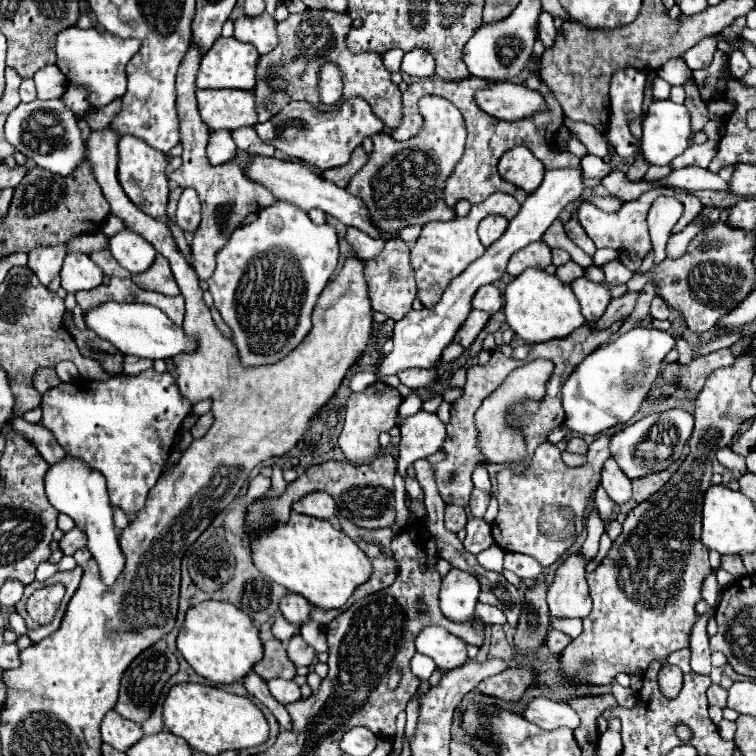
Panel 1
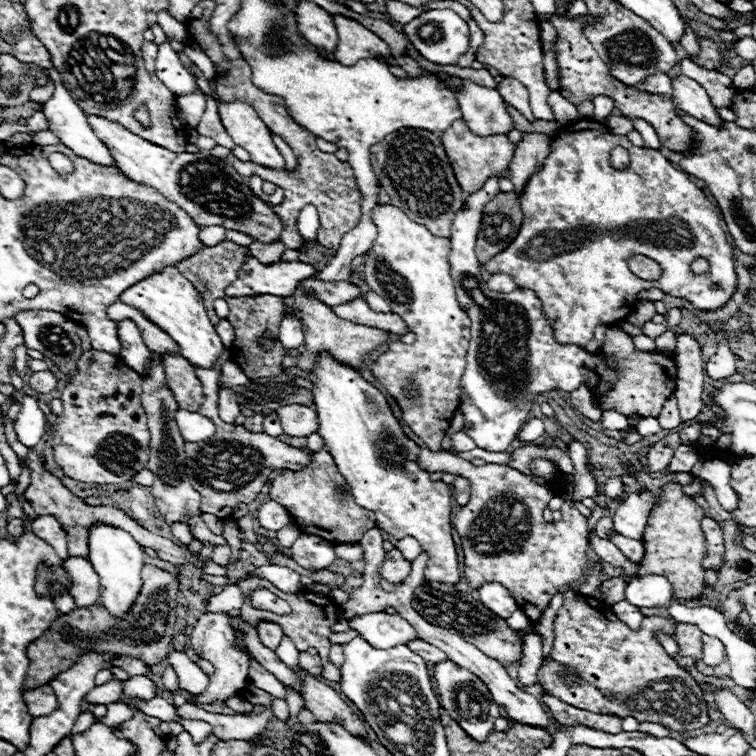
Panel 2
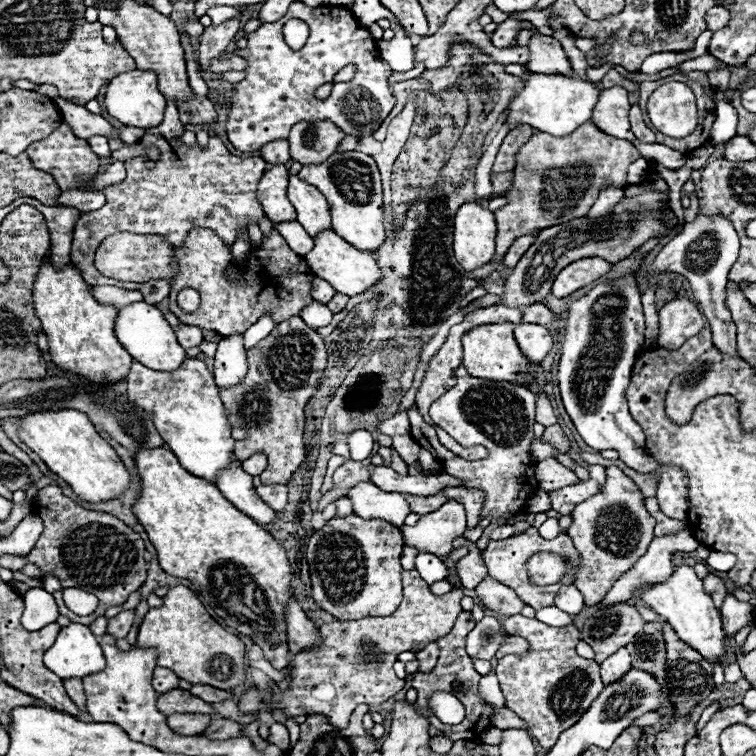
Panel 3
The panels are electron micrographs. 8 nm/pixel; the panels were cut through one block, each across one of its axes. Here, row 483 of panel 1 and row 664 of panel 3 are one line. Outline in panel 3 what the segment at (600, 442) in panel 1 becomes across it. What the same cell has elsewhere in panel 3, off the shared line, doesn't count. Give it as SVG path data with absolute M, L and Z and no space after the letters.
M516 614L504 620L504 630L510 636L526 638L532 646L530 654L524 658L504 656L498 660L496 674L506 698L506 706L532 726L530 736L534 736L540 746L552 748L562 730L572 726L572 722L578 722L580 714L584 714L584 710L588 710L592 704L592 698L596 698L596 694L600 694L604 688L600 664L576 654L574 648L580 640L576 626L554 628L536 618Z

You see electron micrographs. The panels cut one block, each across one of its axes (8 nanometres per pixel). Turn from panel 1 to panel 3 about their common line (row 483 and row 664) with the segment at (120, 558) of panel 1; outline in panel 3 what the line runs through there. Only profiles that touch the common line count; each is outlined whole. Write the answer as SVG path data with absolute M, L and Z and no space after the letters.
M72 622L72 624L60 628L56 642L44 652L44 664L60 678L82 678L84 674L104 670L106 660L104 660L104 654L100 650L100 644L98 644L96 636L90 632L90 628L84 624Z

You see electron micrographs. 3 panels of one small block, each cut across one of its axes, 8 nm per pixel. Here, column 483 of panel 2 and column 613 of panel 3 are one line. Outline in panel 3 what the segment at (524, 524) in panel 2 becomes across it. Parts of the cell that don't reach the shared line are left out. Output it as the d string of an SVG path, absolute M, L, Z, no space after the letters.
M616 466L606 468L606 486L602 488L602 492L586 500L586 504L578 504L572 512L572 518L574 522L572 522L572 528L568 530L568 536L574 540L578 552L582 554L582 564L574 570L574 576L576 576L574 584L582 592L584 602L592 606L602 602L608 590L612 588L612 584L620 578L620 574L628 572L636 564L636 560L646 552L646 548L654 538L654 518L646 512L644 496L638 490L638 486Z

